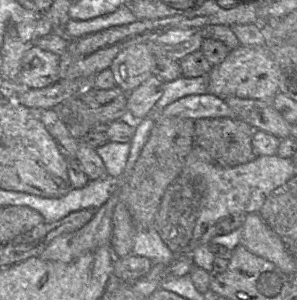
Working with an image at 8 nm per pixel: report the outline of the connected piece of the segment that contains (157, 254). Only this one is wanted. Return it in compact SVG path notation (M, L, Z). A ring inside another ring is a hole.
M154 226L136 231L132 254L146 257L153 263L170 264L177 259L177 255L163 242Z

